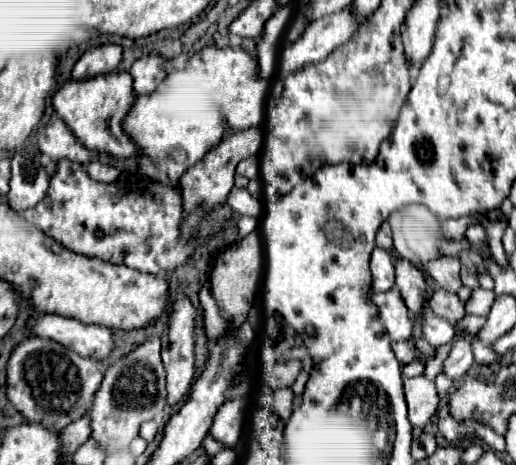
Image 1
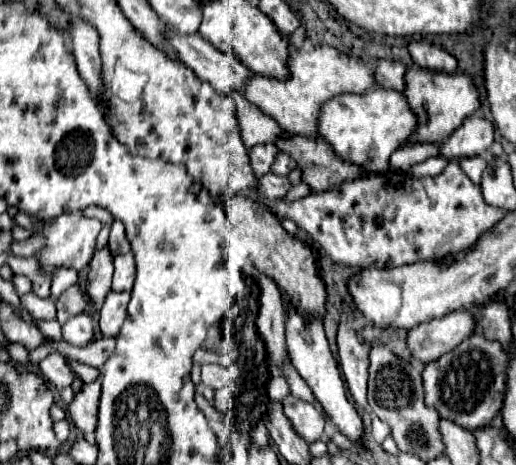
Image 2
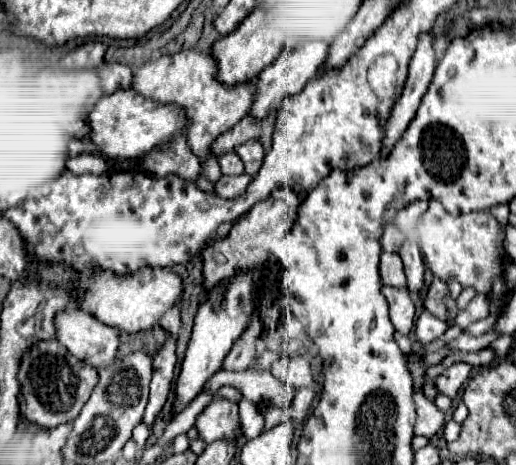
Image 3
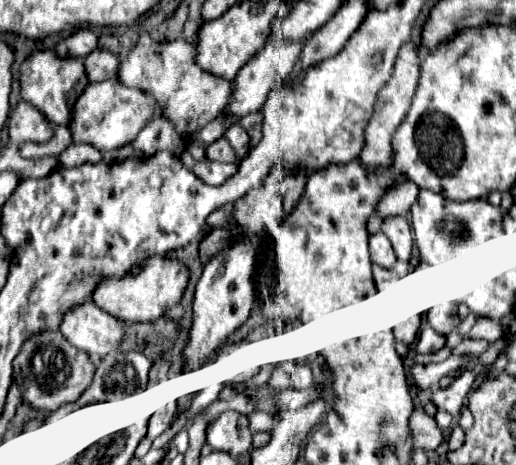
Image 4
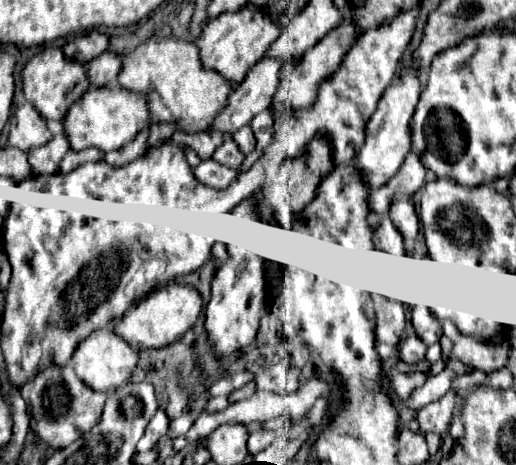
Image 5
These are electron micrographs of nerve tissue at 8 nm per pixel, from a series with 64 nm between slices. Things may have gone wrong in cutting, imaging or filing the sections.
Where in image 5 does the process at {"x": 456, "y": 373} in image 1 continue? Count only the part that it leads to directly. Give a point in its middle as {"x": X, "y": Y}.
{"x": 438, "y": 414}

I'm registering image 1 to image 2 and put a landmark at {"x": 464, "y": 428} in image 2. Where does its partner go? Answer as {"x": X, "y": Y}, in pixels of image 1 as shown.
{"x": 60, "y": 430}

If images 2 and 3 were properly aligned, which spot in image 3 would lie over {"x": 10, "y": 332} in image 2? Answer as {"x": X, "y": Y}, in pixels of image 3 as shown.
{"x": 505, "y": 332}

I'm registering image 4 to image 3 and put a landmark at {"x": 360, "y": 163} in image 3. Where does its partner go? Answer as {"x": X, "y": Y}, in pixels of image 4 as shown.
{"x": 354, "y": 152}

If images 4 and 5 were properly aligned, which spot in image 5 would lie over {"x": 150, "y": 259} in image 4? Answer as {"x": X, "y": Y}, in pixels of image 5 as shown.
{"x": 154, "y": 284}

